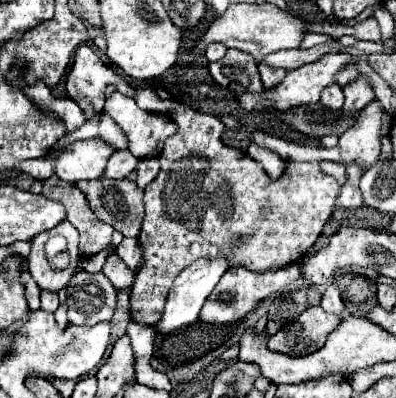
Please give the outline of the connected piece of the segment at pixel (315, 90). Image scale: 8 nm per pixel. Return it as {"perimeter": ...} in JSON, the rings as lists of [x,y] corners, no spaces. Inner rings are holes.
{"perimeter":[[[331,52],[331,54],[323,54],[317,62],[311,64],[303,64],[297,70],[289,70],[287,78],[273,90],[265,90],[261,94],[239,94],[239,102],[241,108],[245,110],[257,110],[257,108],[277,108],[277,110],[287,110],[293,106],[301,106],[301,104],[315,104],[319,102],[319,94],[323,92],[323,88],[327,88],[329,84],[335,82],[335,76],[349,64],[355,62],[357,56],[349,54],[349,52]]]}

